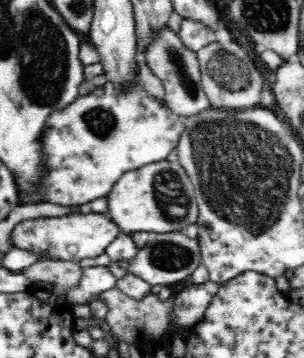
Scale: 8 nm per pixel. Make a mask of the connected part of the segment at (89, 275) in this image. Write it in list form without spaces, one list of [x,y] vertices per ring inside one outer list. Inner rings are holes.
[[[90,266],[83,269],[76,285],[66,289],[71,304],[88,307],[104,291],[117,287],[117,279],[106,266]]]

